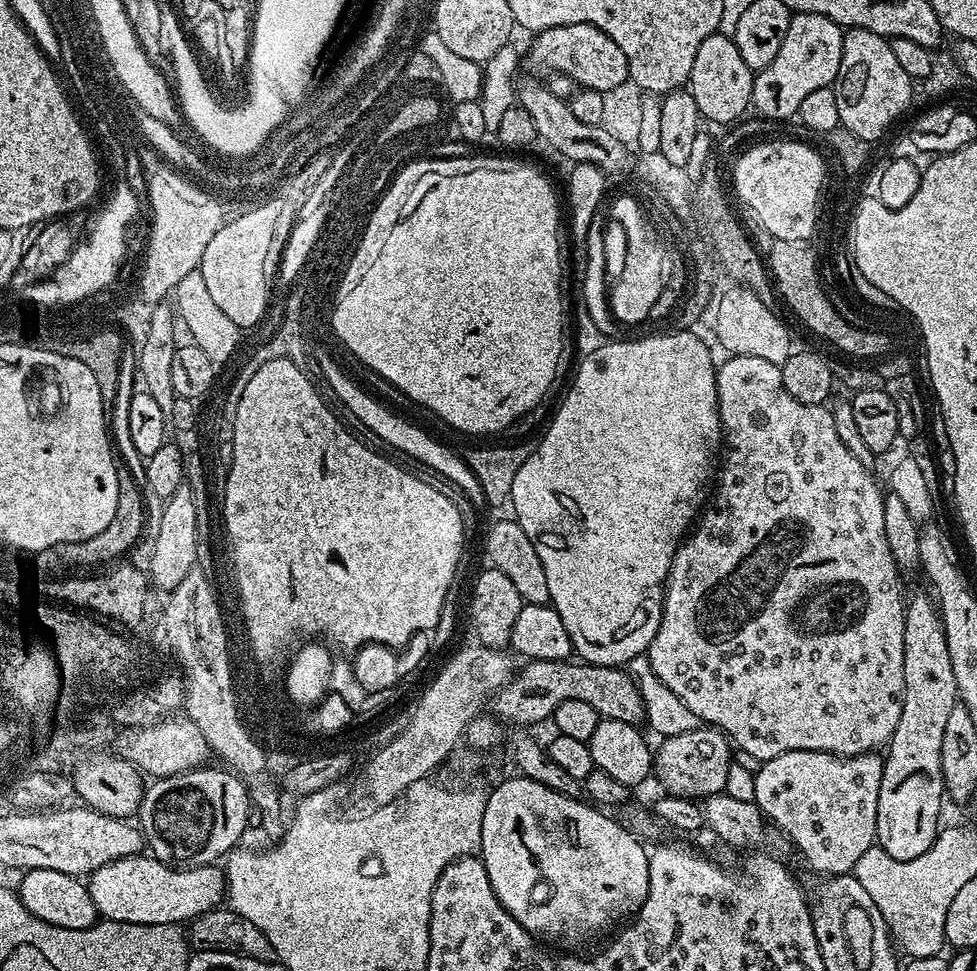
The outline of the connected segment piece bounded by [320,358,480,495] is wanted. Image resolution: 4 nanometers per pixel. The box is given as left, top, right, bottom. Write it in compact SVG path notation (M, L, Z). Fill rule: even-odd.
M326 358L320 360L322 374L332 383L332 388L336 391L336 400L344 403L351 415L358 417L369 430L369 433L376 440L390 442L390 446L398 446L402 454L410 454L410 458L418 458L418 462L426 462L433 470L438 470L450 482L454 482L467 495L471 492L480 492L479 484L475 480L474 474L464 463L459 455L452 453L444 444L439 444L430 433L424 428L419 428L416 424L411 424L408 420L403 420L396 412L391 412L384 404L379 404L372 396L367 396L338 365Z

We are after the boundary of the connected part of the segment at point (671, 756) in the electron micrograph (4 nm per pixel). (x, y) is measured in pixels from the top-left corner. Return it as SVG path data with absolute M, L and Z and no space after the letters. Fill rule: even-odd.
M701 726L686 730L682 734L663 737L654 752L654 776L660 779L663 791L669 796L703 798L725 791L730 784L730 773L734 768L734 748L727 736L719 728Z

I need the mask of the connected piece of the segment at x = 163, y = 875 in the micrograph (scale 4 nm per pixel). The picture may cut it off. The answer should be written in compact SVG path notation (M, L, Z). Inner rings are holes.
M141 854L110 862L97 872L91 873L87 877L86 883L90 890L90 898L94 898L97 913L105 921L116 926L121 924L137 926L141 924L175 924L180 926L183 925L183 920L191 922L204 912L221 907L226 896L226 872L223 867L216 864L203 864L200 868L173 866L164 864L151 854Z

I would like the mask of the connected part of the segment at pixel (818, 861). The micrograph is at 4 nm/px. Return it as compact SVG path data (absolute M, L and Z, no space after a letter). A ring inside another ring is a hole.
M790 750L786 754L778 754L774 758L763 761L760 769L754 774L754 802L769 825L781 828L792 839L792 844L804 855L804 860L816 872L824 872L825 877L843 876L851 873L858 858L876 844L876 815L878 814L878 790L882 786L882 770L884 756L876 752L863 752L861 756L835 756L829 752L811 752L810 750Z

